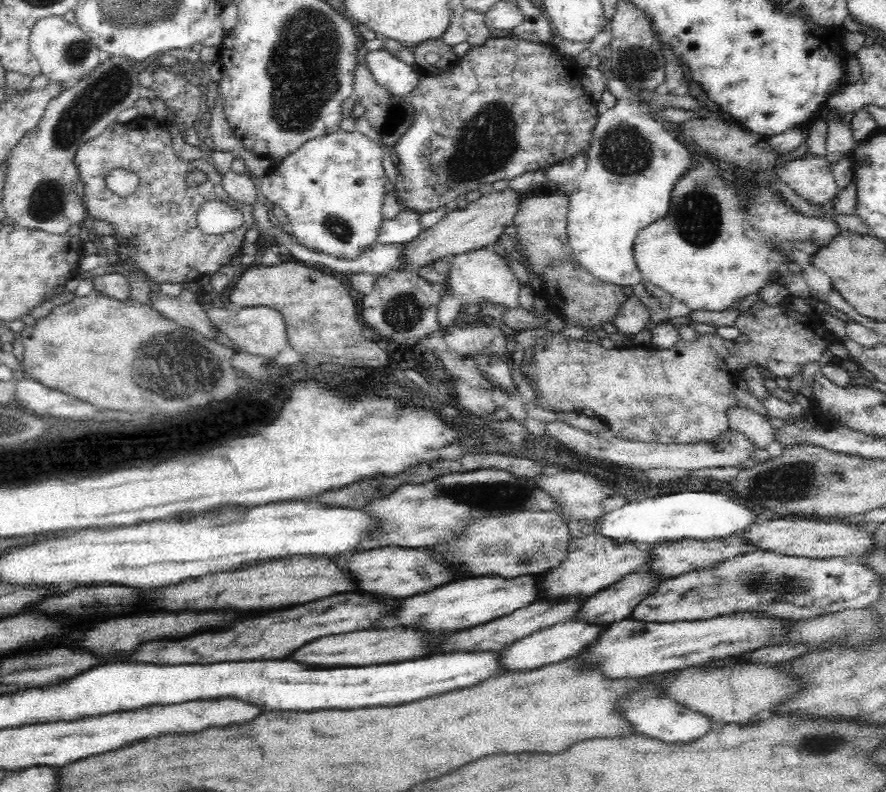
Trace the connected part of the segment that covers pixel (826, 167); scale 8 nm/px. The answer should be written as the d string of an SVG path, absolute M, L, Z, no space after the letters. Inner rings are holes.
M811 153L780 166L776 175L810 204L830 203L839 193L832 164Z

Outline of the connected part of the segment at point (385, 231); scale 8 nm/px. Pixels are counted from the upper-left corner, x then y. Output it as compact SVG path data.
M403 204L396 219L384 220L377 236L377 242L404 245L414 240L424 230L420 218L422 218L422 213Z

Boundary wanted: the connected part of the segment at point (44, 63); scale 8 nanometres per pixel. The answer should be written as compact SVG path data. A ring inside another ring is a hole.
M64 16L40 18L35 22L30 30L29 49L31 54L38 61L41 75L48 77L49 80L62 84L63 81L79 81L88 77L88 74L92 73L92 70L100 63L98 57L99 46L94 43L91 38L74 22L69 22L64 19Z

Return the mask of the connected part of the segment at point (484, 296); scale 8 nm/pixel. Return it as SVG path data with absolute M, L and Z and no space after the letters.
M492 247L484 250L468 251L464 254L453 255L447 258L449 261L448 278L446 284L450 284L450 296L442 296L440 304L437 306L439 327L443 330L454 328L460 323L460 314L465 316L471 313L465 311L464 306L470 304L480 304L480 302L494 302L502 304L506 308L516 308L520 306L518 302L518 292L520 292L520 282L511 271L510 260L506 255L500 258L498 254L492 252Z

